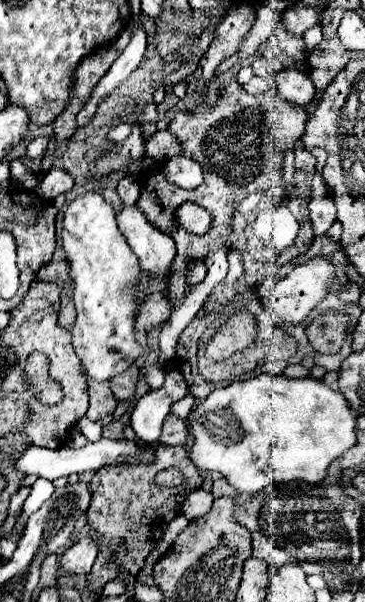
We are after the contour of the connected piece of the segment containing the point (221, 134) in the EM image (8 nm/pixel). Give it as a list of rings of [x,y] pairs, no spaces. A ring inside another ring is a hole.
[[[228,83],[226,89],[220,95],[220,101],[210,111],[194,111],[194,113],[178,113],[174,121],[170,123],[168,131],[174,133],[182,141],[182,149],[186,157],[192,157],[200,163],[204,171],[204,183],[194,189],[186,191],[178,185],[172,185],[164,179],[164,173],[158,171],[154,175],[148,175],[144,179],[142,195],[138,199],[138,209],[142,209],[150,223],[154,223],[158,229],[168,229],[174,225],[174,213],[176,207],[184,201],[192,201],[200,207],[206,207],[214,215],[214,227],[198,237],[188,239],[188,235],[182,235],[176,243],[178,255],[172,265],[172,281],[170,281],[170,301],[172,305],[178,303],[178,299],[184,297],[184,291],[188,287],[186,283],[186,259],[204,259],[208,251],[214,251],[222,247],[226,235],[230,233],[230,217],[234,211],[234,205],[238,205],[238,211],[256,211],[256,191],[266,191],[272,187],[278,187],[282,183],[282,157],[284,151],[294,147],[294,143],[304,133],[304,125],[316,107],[316,101],[310,105],[310,109],[302,111],[294,105],[288,105],[282,99],[264,99],[260,95],[248,95],[242,85]]]

